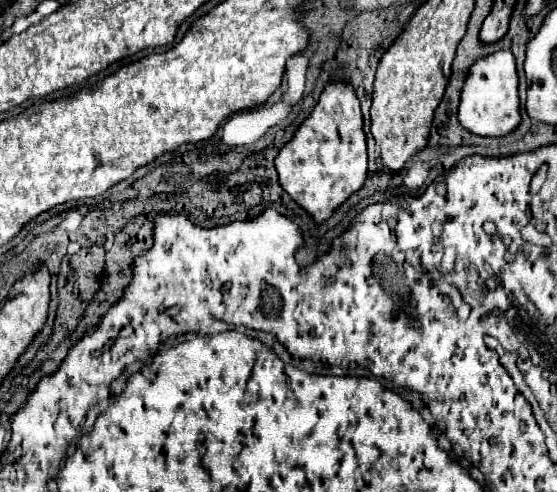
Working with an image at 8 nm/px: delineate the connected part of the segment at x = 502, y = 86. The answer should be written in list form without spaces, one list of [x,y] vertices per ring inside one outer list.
[[[498,50],[474,64],[470,68],[462,94],[460,94],[460,108],[458,120],[464,128],[478,136],[500,138],[514,132],[520,122],[520,100],[518,100],[518,72],[514,54],[510,50]]]

